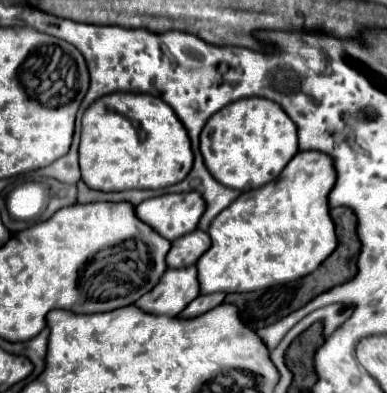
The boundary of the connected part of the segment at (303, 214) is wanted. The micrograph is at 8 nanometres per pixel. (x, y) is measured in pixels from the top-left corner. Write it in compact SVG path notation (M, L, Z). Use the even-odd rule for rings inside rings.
M299 151L277 181L241 193L209 227L211 247L197 261L201 293L247 293L293 283L313 273L337 247L327 205L335 177L329 155Z

